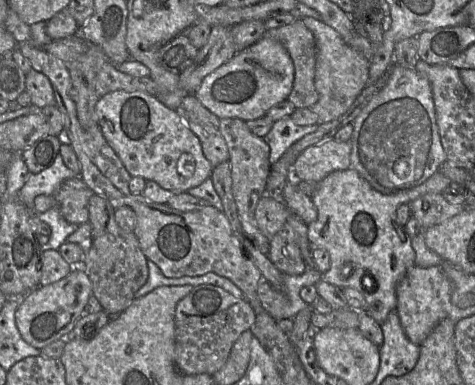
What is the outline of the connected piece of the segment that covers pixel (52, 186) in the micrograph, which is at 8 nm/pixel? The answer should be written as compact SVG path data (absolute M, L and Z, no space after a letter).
M59 153L54 162L39 173L30 173L18 193L17 199L29 209L35 210L34 199L38 195L53 195L63 181L77 175L68 168Z

